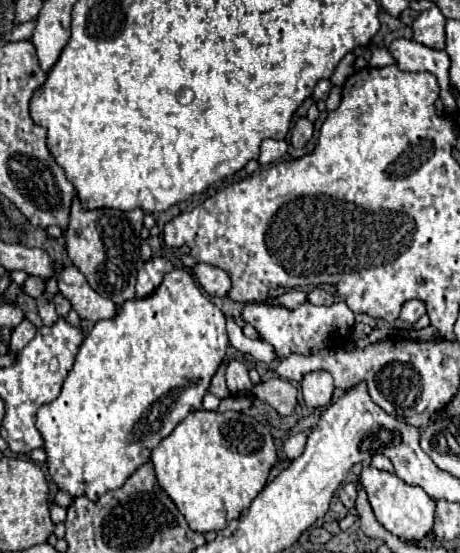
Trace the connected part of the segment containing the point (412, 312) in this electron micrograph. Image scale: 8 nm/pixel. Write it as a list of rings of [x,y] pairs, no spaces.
[[[410,300],[402,306],[402,312],[400,312],[400,320],[402,322],[408,322],[408,324],[414,324],[422,314],[426,314],[426,308],[424,304],[420,304],[420,300]]]

